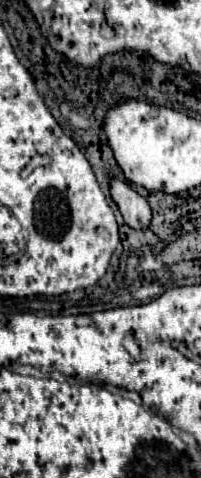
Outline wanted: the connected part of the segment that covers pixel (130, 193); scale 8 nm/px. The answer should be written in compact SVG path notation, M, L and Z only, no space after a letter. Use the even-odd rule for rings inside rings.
M113 180L111 182L111 196L119 206L123 220L127 226L135 230L147 230L151 224L151 208L143 196L139 196L127 182Z

